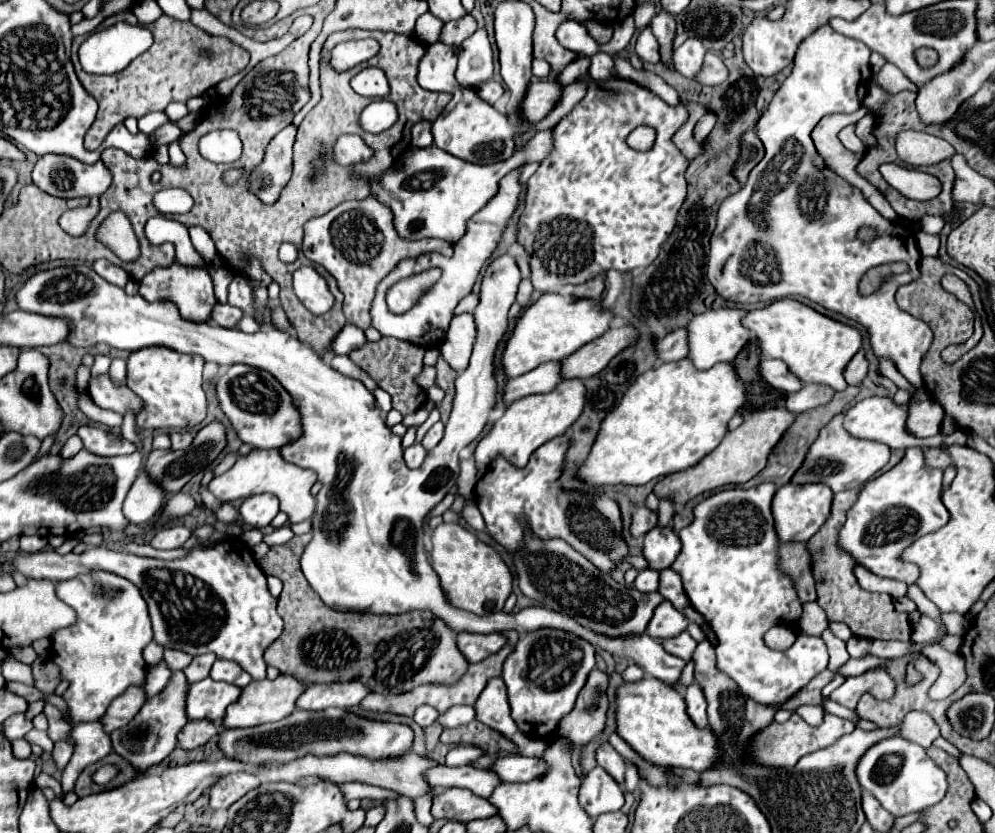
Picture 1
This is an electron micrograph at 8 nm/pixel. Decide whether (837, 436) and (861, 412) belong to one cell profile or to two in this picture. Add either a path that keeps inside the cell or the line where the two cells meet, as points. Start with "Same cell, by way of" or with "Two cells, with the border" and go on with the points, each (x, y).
Two cells, with the border (843, 413), (844, 426), (848, 434), (853, 435), (857, 439), (884, 443), (890, 447), (890, 450)

